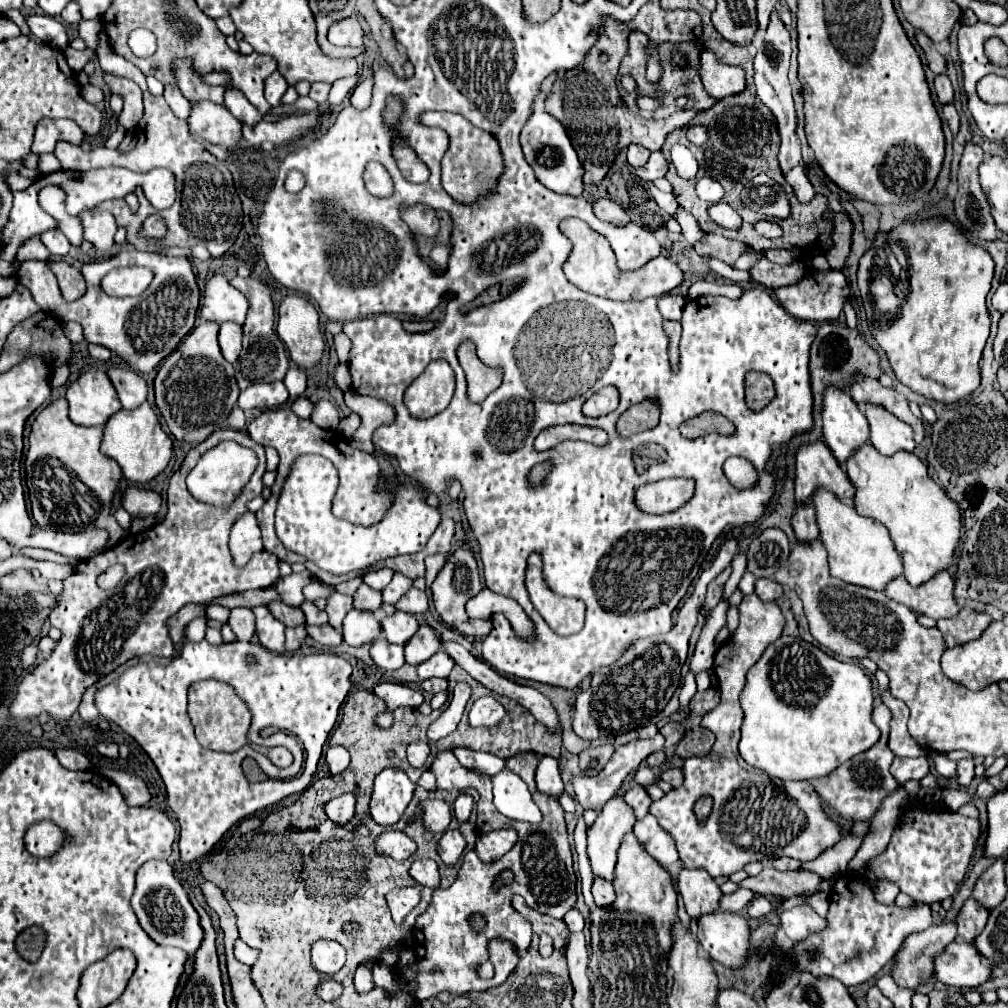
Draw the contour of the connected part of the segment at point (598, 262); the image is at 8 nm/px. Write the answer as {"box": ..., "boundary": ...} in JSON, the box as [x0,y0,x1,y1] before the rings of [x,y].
{"box":[559,218,683,300],"boundary":[[[565,218],[559,224],[559,228],[563,236],[567,236],[573,244],[571,254],[563,264],[563,272],[569,282],[573,282],[575,286],[579,286],[589,294],[597,294],[611,300],[645,300],[649,296],[659,298],[671,292],[683,280],[683,272],[679,270],[679,266],[665,256],[657,256],[649,260],[649,264],[645,264],[645,268],[639,268],[637,272],[621,272],[617,268],[617,258],[613,248],[609,248],[609,240],[605,240],[605,236],[601,236],[599,232],[593,232],[593,228],[589,228],[583,220]]]}

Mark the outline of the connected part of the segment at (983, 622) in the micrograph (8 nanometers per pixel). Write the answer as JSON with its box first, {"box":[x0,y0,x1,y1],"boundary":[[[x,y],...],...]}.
{"box":[937,608,991,648],"boundary":[[[963,608],[953,618],[937,620],[937,628],[941,630],[949,648],[953,648],[957,644],[965,644],[973,638],[979,638],[989,624],[991,624],[991,618],[987,614],[975,612],[971,608]]]}

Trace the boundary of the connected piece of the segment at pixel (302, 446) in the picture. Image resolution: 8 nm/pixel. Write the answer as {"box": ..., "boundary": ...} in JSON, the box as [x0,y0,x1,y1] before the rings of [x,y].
{"box":[247,406,393,552],"boundary":[[[285,406],[285,408],[267,410],[261,416],[257,416],[247,426],[247,432],[249,432],[249,436],[255,442],[259,442],[263,446],[275,448],[279,452],[279,458],[281,458],[279,468],[277,468],[277,480],[273,484],[273,496],[255,514],[257,516],[257,522],[259,522],[259,528],[263,532],[263,546],[265,546],[265,550],[271,552],[273,550],[271,544],[281,544],[277,540],[277,536],[275,536],[275,530],[273,530],[275,504],[277,504],[277,496],[281,496],[281,490],[283,490],[285,478],[291,472],[291,466],[303,454],[319,454],[319,456],[325,456],[339,470],[341,482],[339,482],[337,494],[333,498],[333,514],[335,516],[339,516],[343,520],[349,520],[349,522],[355,522],[355,524],[361,524],[361,526],[371,526],[371,524],[377,524],[383,518],[383,514],[393,506],[393,494],[377,488],[379,476],[381,476],[381,468],[379,468],[377,458],[373,454],[369,454],[369,452],[363,452],[363,450],[353,448],[349,444],[349,440],[343,438],[337,430],[325,430],[325,428],[317,428],[313,422],[297,420],[297,416],[293,414],[293,410],[289,406]]]}

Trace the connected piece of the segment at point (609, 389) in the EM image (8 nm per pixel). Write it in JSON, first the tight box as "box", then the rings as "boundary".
{"box":[583,386,619,416],"boundary":[[[605,386],[599,392],[595,392],[585,404],[583,404],[583,412],[587,416],[605,416],[609,412],[613,412],[619,404],[619,392],[613,386]]]}

